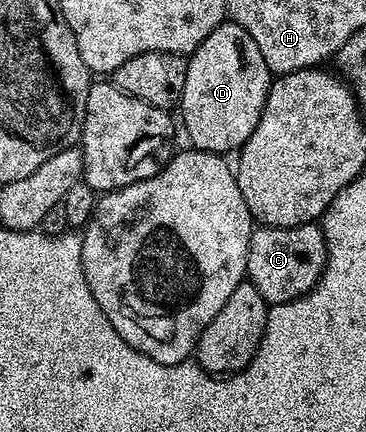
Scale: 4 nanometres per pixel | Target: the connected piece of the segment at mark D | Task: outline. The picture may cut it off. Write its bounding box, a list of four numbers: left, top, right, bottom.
[178,21,274,152]

